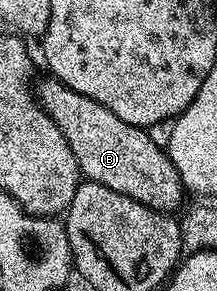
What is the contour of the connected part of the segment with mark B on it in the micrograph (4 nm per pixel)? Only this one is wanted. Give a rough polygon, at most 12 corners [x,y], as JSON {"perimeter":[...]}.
{"perimeter":[[37,81],[86,180],[177,213],[184,189],[147,129]]}

